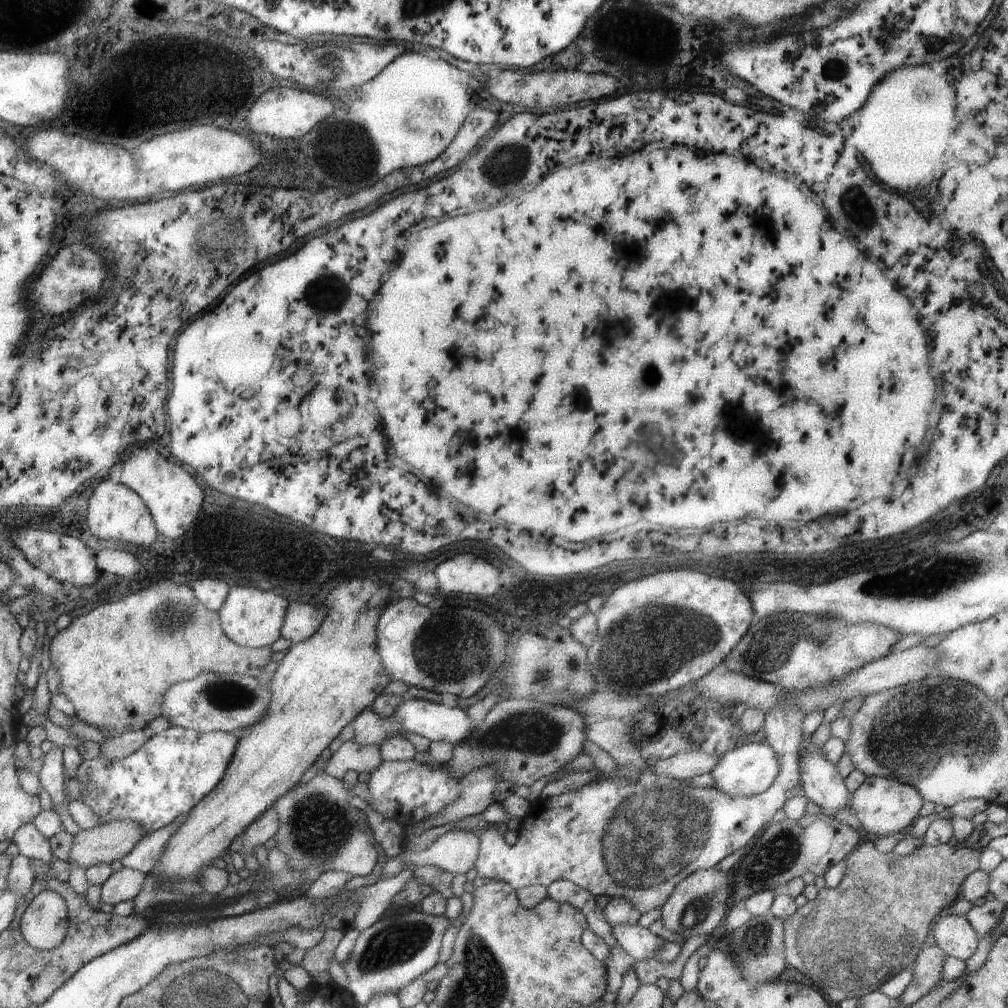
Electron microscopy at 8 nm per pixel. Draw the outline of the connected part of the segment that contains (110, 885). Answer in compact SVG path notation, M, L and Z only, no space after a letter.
M129 867L111 873L101 887L101 901L114 906L119 901L133 900L148 884L148 877Z

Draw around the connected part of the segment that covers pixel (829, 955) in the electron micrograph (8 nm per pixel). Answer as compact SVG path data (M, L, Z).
M872 842L857 845L845 858L846 869L839 884L835 888L826 886L820 888L815 898L808 900L803 906L796 907L795 912L782 921L784 928L784 957L786 958L787 966L792 966L805 976L813 979L813 982L819 986L819 990L825 992L825 996L835 1004L849 997L858 999L861 995L877 990L883 981L889 980L892 976L895 976L895 973L901 972L903 969L911 970L918 952L924 946L923 940L925 940L925 936L930 933L933 917L939 914L943 908L952 906L959 899L960 888L965 877L979 866L980 851L980 848L967 848L963 844L947 842L937 846L921 845L918 849L905 856L899 856L893 851L887 853L877 851Z

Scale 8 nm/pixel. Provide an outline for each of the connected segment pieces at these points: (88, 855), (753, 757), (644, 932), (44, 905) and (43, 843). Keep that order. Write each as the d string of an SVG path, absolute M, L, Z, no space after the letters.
M113 819L87 830L79 828L72 835L66 862L84 869L95 863L111 863L129 854L144 836L140 824L129 819Z
M752 742L739 745L736 749L724 752L718 763L709 770L712 778L711 789L715 789L728 797L748 797L759 794L769 788L778 775L779 765L773 749L765 742Z
M625 923L610 926L616 944L634 960L653 958L662 940L654 928L643 927L641 923L628 925Z
M43 890L29 902L20 919L20 933L34 949L48 951L61 944L66 930L68 910L56 892Z
M33 823L22 824L12 836L18 852L29 860L36 858L50 864L52 852L48 841Z

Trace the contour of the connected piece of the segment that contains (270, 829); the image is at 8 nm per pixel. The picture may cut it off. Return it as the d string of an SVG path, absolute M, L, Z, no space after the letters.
M273 806L255 817L255 820L252 820L242 832L243 851L253 854L253 848L262 845L268 838L274 836L278 829L278 822L279 819Z

